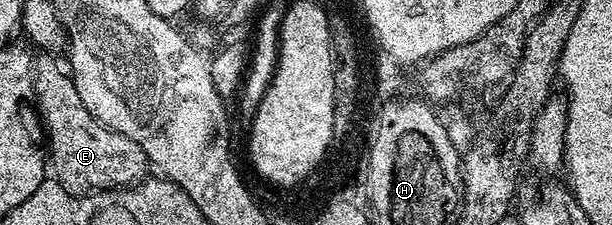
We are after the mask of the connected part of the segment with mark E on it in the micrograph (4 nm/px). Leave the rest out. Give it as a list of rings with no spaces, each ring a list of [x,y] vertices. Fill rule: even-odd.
[[[38,70],[33,93],[51,139],[49,161],[53,163],[54,178],[67,193],[80,196],[94,189],[112,188],[114,184],[127,187],[148,176],[147,169],[150,170],[151,164],[145,151],[133,139],[100,124],[81,103],[74,78],[64,70]]]

